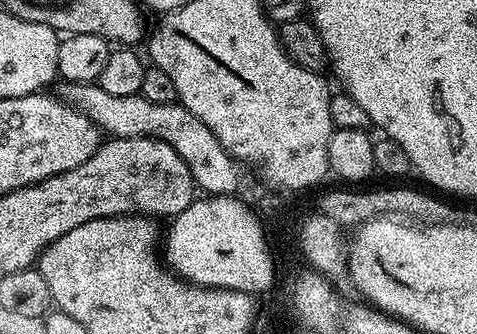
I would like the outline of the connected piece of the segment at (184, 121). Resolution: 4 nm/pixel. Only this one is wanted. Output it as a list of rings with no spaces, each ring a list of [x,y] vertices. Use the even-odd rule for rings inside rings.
[[[97,82],[92,84],[67,84],[61,85],[60,95],[66,103],[73,108],[78,108],[92,122],[102,129],[103,133],[114,138],[156,138],[168,142],[180,158],[184,158],[184,164],[188,170],[192,170],[192,178],[195,185],[203,193],[211,196],[228,196],[237,193],[238,183],[242,180],[243,165],[220,146],[216,134],[177,102],[173,104],[161,104],[160,102],[148,102],[143,96],[125,96],[116,98],[116,94],[108,94]]]

